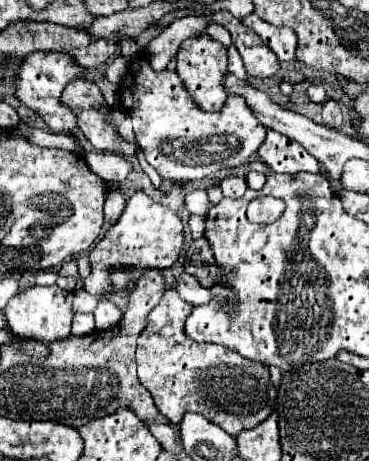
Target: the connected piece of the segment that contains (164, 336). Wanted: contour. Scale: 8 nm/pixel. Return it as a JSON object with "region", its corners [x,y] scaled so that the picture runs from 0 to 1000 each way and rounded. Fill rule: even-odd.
{"region":[[[453,631],[431,653],[431,662],[415,666],[415,675],[398,683],[398,705],[371,735],[371,809],[382,835],[409,852],[425,892],[447,900],[463,918],[485,918],[501,892],[523,892],[561,905],[572,918],[593,922],[626,944],[642,944],[664,926],[669,931],[691,926],[696,918],[729,905],[751,866],[751,844],[734,831],[729,800],[718,792],[702,792],[696,783],[675,783],[653,774],[648,766],[604,748],[561,748],[512,735],[496,718],[496,701],[518,679],[518,670],[523,662],[496,653],[485,636]]]}

